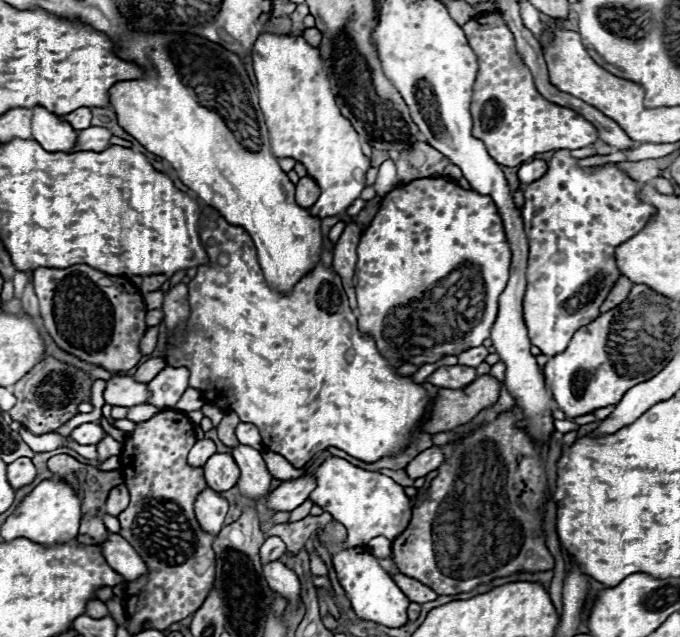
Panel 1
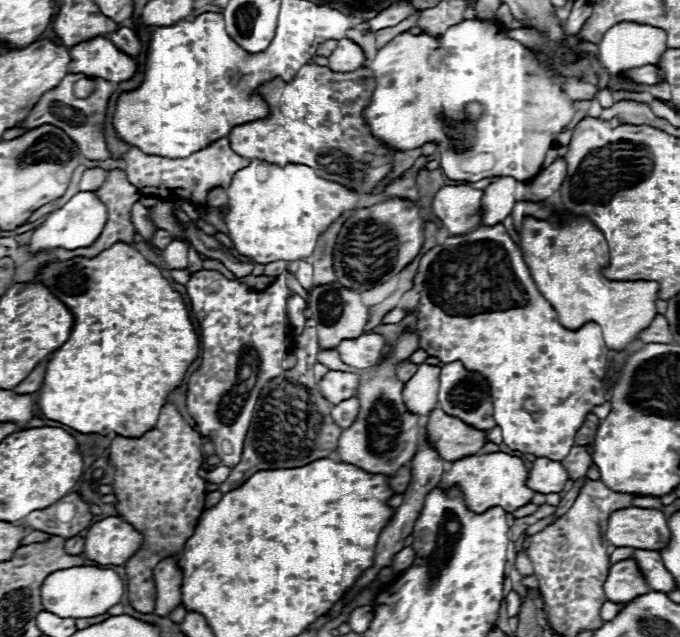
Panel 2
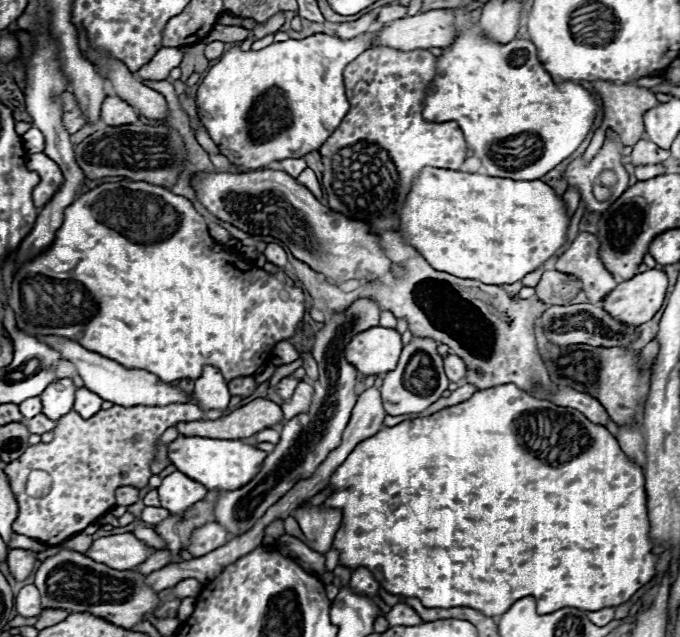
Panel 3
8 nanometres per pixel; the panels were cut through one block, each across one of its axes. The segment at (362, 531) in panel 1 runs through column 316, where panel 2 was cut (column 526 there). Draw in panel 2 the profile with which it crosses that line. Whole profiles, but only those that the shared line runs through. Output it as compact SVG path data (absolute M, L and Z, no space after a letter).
M492 452L492 454L474 454L474 456L466 456L462 460L456 460L452 464L452 468L448 472L442 474L442 486L450 488L452 484L458 484L466 506L472 512L486 512L488 508L500 506L506 512L514 512L526 504L530 504L532 496L536 492L532 492L532 488L526 486L528 480L528 468L524 466L522 458L504 454L504 452Z

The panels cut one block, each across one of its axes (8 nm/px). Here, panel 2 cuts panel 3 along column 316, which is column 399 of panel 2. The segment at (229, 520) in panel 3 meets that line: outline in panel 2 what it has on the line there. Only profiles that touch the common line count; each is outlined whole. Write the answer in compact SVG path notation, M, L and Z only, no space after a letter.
M402 330L396 346L388 352L388 358L382 364L376 364L374 370L362 374L360 388L356 398L360 400L360 412L356 422L340 434L336 456L342 462L356 464L370 474L392 476L400 466L408 464L420 446L420 416L408 412L402 390L404 382L396 376L396 364L408 360L420 348L418 330Z

